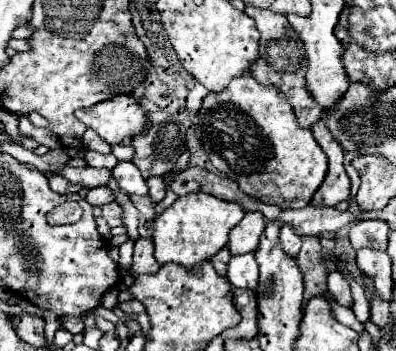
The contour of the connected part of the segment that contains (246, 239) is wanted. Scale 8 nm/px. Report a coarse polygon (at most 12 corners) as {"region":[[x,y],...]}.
{"region":[[245,213],[229,233],[233,255],[257,251],[263,213]]}

